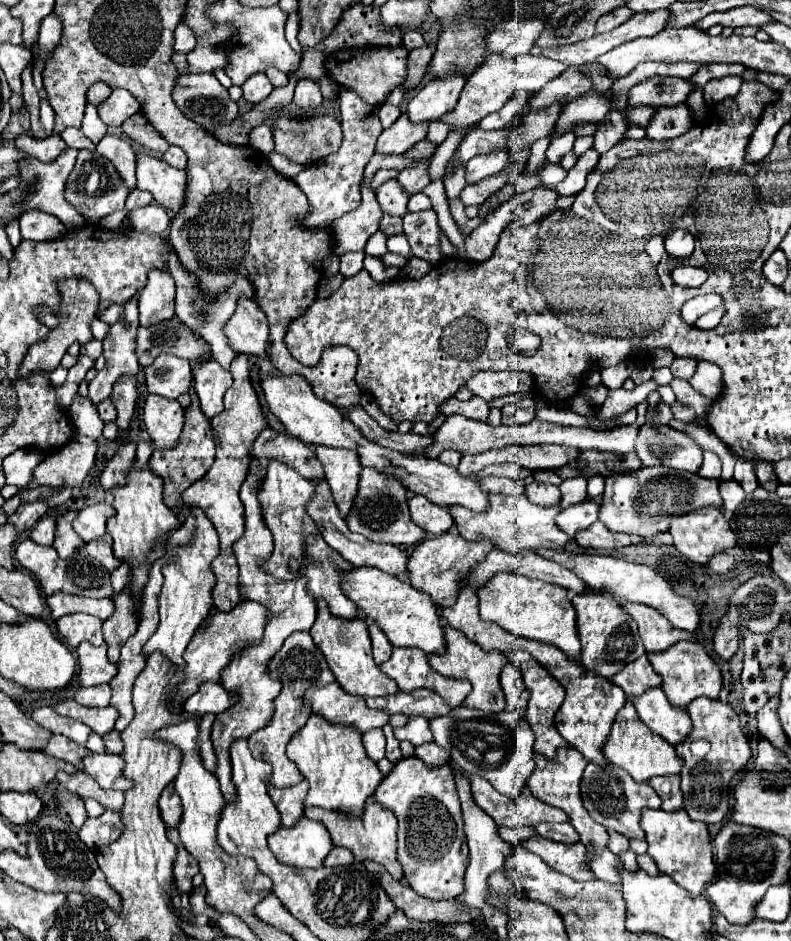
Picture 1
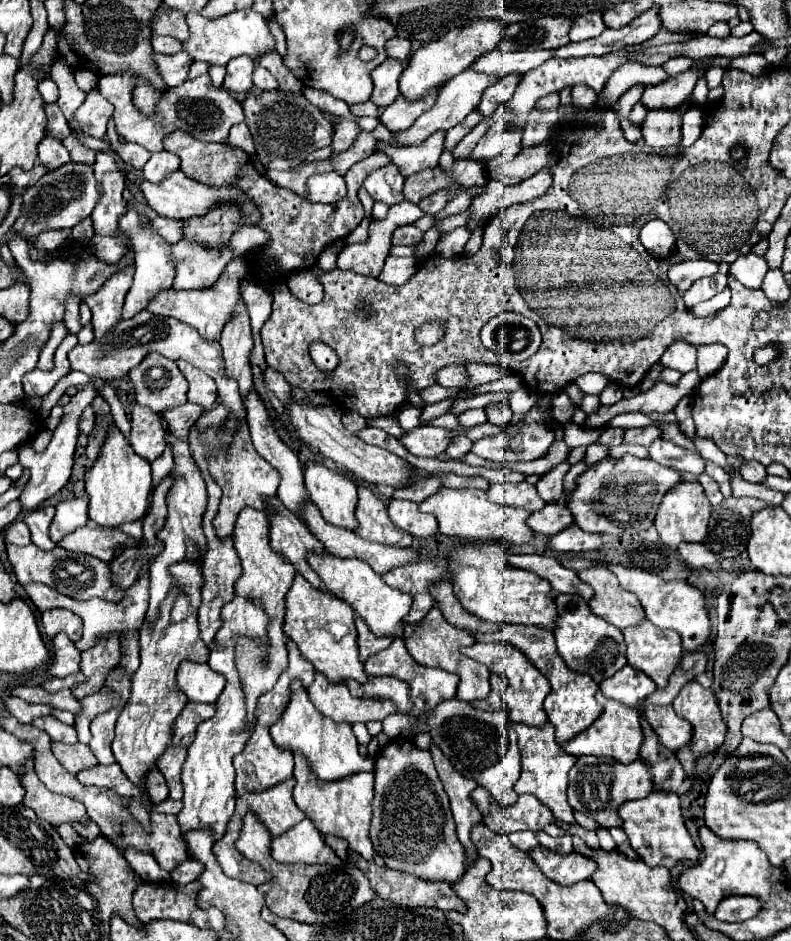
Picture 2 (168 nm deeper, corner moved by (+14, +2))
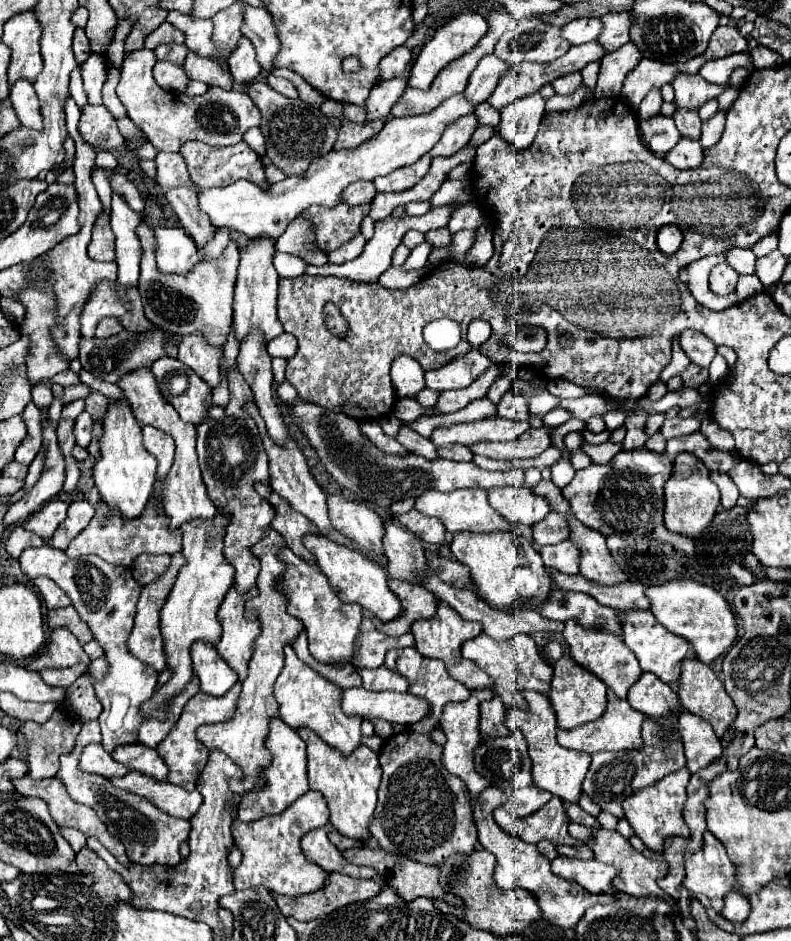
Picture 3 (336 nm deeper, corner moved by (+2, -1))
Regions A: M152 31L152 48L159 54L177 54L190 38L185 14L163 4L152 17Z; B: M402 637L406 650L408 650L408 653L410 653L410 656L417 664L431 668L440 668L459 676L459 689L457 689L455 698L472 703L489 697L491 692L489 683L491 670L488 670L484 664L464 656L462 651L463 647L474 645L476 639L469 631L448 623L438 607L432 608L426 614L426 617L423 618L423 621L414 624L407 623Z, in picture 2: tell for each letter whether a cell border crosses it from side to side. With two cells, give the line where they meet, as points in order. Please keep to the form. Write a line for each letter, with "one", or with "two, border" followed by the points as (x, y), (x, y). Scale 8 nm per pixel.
A: two, border (153, 35), (171, 35), (182, 42)
B: one

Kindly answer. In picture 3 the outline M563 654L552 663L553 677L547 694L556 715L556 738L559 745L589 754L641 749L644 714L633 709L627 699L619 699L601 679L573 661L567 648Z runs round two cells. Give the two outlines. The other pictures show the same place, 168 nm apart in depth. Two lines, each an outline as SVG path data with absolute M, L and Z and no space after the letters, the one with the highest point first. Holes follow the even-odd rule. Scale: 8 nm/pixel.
M567 648L564 649L563 654L556 662L552 663L553 677L547 697L556 715L557 727L572 729L601 717L606 709L607 686L596 675L578 665L577 661L573 661Z
M607 688L606 696L606 709L601 717L572 729L557 727L556 738L559 745L563 745L565 749L573 749L589 754L594 754L598 751L619 752L641 749L641 746L643 746L641 730L645 718L644 714L639 710L633 709L627 699L619 699L610 688Z

